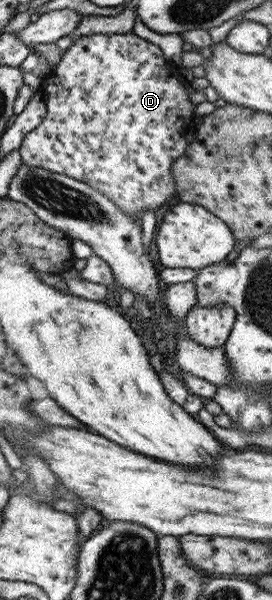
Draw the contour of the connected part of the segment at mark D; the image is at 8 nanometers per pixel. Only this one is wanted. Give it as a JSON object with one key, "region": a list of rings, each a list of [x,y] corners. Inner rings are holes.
{"region":[[[132,31],[124,34],[89,34],[75,38],[73,43],[61,53],[60,60],[51,70],[51,73],[42,79],[42,84],[38,90],[42,93],[42,102],[44,102],[46,113],[42,122],[22,139],[18,149],[21,162],[32,168],[39,166],[44,170],[86,182],[87,185],[106,195],[114,206],[118,206],[118,210],[122,210],[126,216],[130,216],[134,220],[140,221],[142,212],[146,210],[164,206],[174,196],[175,186],[170,174],[170,167],[174,159],[182,155],[187,148],[183,137],[184,132],[194,126],[196,103],[190,100],[188,92],[184,90],[184,85],[187,84],[186,80],[182,78],[182,75],[176,71],[173,65],[162,57],[162,54],[163,52],[158,46],[138,37]]]}

